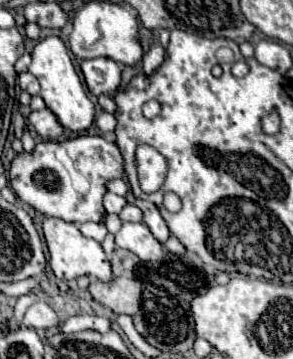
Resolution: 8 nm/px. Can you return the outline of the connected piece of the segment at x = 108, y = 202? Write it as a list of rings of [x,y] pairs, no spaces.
[[[107,192],[104,196],[103,204],[106,213],[119,214],[122,209],[127,205],[127,200],[125,197]]]

